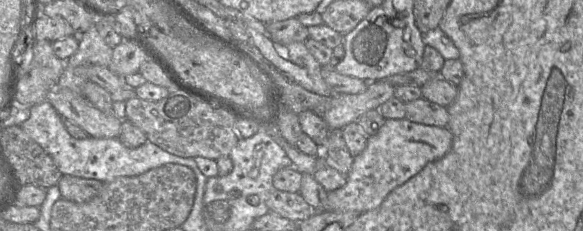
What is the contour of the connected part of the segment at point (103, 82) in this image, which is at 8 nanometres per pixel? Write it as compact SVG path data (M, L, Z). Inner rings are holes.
M83 64L76 67L74 72L77 76L94 82L109 91L114 102L138 97L135 89L125 82L124 77L117 75L109 67Z

